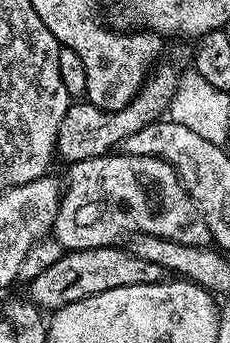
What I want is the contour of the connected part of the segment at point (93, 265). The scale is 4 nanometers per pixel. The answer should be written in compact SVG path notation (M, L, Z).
M123 245L67 251L57 261L53 261L53 265L45 269L45 273L37 273L37 277L29 281L29 299L44 312L54 313L73 301L81 301L85 297L93 297L109 289L125 289L125 285L158 283L164 275L165 272L157 265L153 265L153 261L141 261L141 257L131 254Z

